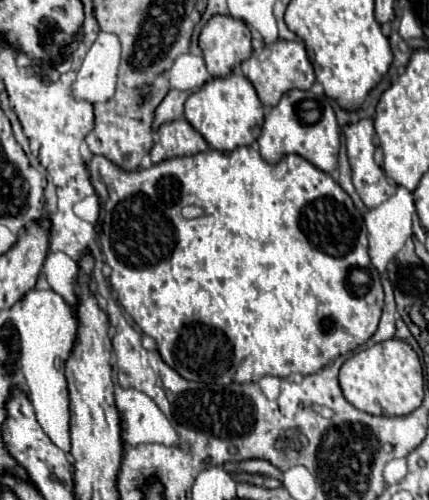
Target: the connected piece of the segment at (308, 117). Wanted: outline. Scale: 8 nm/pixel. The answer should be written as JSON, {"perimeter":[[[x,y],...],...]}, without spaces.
{"perimeter":[[[289,90],[283,94],[277,106],[265,116],[263,130],[259,136],[259,152],[269,164],[277,164],[287,154],[299,154],[309,160],[319,170],[331,174],[337,166],[339,154],[339,124],[335,120],[335,112],[325,96],[315,96],[313,92]]]}

